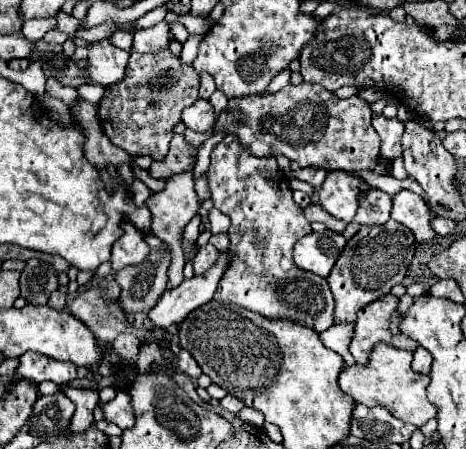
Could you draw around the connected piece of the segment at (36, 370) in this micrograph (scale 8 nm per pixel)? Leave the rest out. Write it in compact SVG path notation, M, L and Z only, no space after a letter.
M26 352L20 356L16 374L20 378L26 378L32 382L50 380L50 382L56 382L58 386L64 386L64 384L76 380L76 366L72 362L48 358L40 352Z

